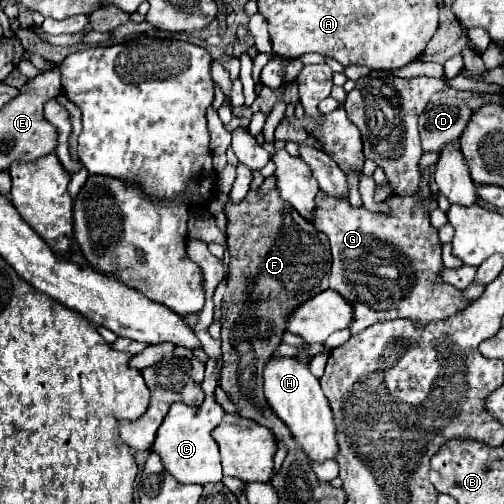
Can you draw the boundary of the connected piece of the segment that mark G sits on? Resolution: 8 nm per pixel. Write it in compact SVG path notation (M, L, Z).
M424 169L422 175L422 189L414 197L402 197L402 195L390 195L386 203L390 205L392 213L372 213L368 209L354 209L348 199L332 197L328 193L316 195L316 221L314 227L318 227L324 235L328 235L330 247L332 247L332 273L330 273L330 289L344 295L354 305L354 323L350 325L352 333L360 333L366 327L378 323L378 321L392 321L392 319L412 319L418 329L428 325L436 319L446 319L450 315L460 313L470 303L462 297L462 291L444 283L440 275L442 259L438 257L438 231L430 225L426 209L422 209L422 203L430 195L430 169Z

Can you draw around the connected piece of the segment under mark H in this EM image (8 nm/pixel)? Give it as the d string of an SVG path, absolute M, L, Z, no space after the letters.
M272 357L264 369L264 395L272 411L286 423L294 441L298 441L298 445L304 449L310 461L322 463L326 459L336 459L338 443L332 409L322 393L318 379L310 373L308 365L298 363L294 357L288 359Z

